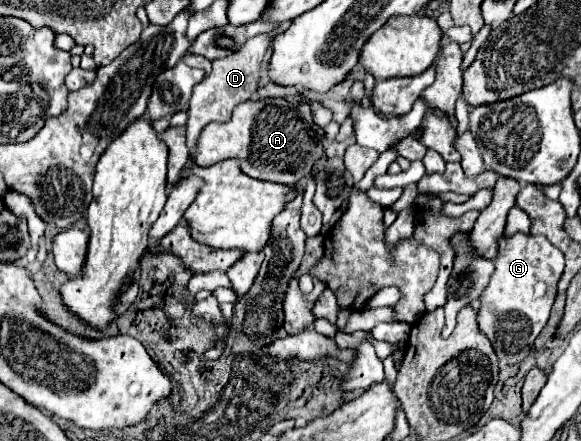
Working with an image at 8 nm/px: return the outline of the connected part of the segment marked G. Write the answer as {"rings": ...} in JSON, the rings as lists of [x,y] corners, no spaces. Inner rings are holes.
{"rings":[[[518,232],[498,240],[498,254],[492,262],[496,270],[480,294],[478,330],[492,342],[502,364],[518,364],[528,356],[536,336],[550,318],[556,286],[564,272],[564,254],[544,236]]]}

